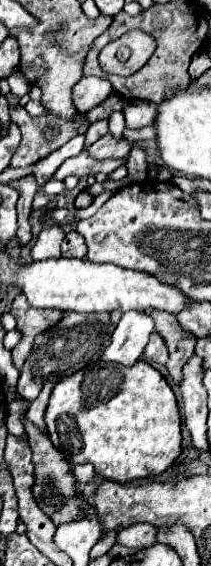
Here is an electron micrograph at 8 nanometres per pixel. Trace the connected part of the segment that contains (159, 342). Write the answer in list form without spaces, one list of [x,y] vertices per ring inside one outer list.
[[[157,332],[151,334],[151,340],[149,340],[147,348],[145,348],[145,360],[149,364],[165,364],[169,360],[167,346],[163,344],[163,338]]]

